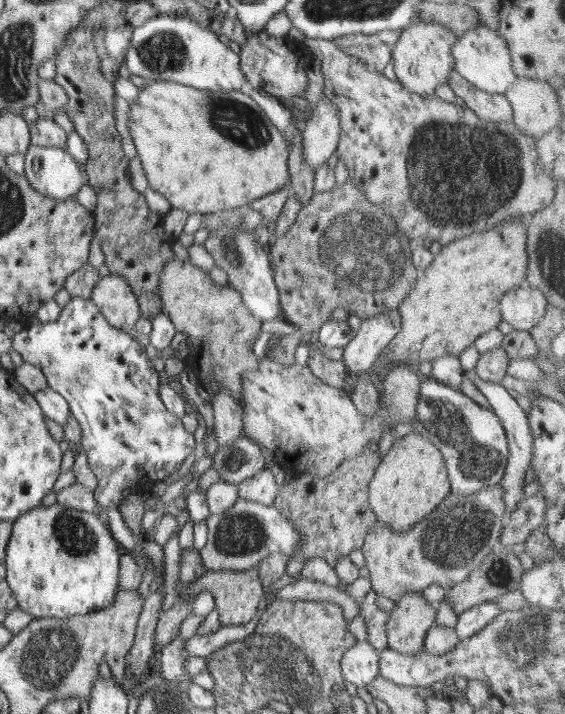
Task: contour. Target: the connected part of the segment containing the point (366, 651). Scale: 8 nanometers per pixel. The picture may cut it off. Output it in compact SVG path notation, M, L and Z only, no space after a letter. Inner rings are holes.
M356 641L341 658L343 678L358 688L366 688L379 674L379 650L368 641Z

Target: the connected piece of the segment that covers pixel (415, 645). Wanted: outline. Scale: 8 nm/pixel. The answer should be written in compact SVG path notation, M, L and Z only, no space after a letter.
M406 593L394 604L386 625L387 648L400 654L418 654L424 651L424 641L430 627L435 624L437 609L429 604L420 593Z

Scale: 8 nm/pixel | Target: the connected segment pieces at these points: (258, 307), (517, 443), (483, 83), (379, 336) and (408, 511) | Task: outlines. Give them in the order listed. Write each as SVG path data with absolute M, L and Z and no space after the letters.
M225 215L222 226L211 230L209 234L204 247L212 255L217 267L226 272L227 283L241 294L243 303L251 314L260 322L279 318L281 315L280 293L271 269L268 246L258 242L258 238L254 236L255 230L242 230L241 219Z
M474 370L467 372L466 375L469 375L473 383L480 389L480 392L488 399L488 402L491 404L491 410L494 411L496 416L500 419L507 437L509 458L503 479L500 483L502 488L504 488L502 500L504 500L504 504L506 504L506 513L504 513L507 516L505 519L506 523L508 516L511 515L524 500L524 484L526 484L526 477L528 477L529 472L531 472L532 467L530 467L530 464L532 464L532 460L534 460L533 432L530 428L527 414L524 413L522 408L516 403L516 399L508 393L504 386L500 385L500 383L482 380Z
M485 24L464 32L462 38L457 38L451 49L455 60L454 72L484 93L504 95L516 82L518 76L513 70L513 56L506 40Z
M398 308L384 309L377 315L364 318L356 336L344 347L343 363L348 373L356 377L372 367L379 356L383 354L383 350L390 344L390 341L400 332L401 324L402 315Z
M416 432L395 438L390 452L381 458L380 465L376 468L368 493L370 507L378 522L394 531L407 531L414 527L452 496L441 451Z

